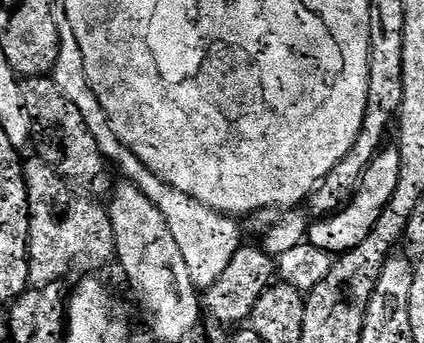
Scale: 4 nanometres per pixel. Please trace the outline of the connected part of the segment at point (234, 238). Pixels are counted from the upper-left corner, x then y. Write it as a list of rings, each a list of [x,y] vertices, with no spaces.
[[[61,25],[58,37],[60,38],[58,61],[54,61],[54,69],[50,76],[54,85],[58,85],[66,101],[70,101],[70,105],[75,105],[78,113],[82,113],[90,133],[94,133],[94,141],[98,141],[105,160],[109,164],[117,163],[121,173],[124,174],[121,176],[138,189],[142,189],[142,193],[146,193],[150,201],[154,201],[154,205],[166,219],[166,225],[170,225],[170,233],[174,233],[174,242],[178,244],[178,249],[182,249],[182,257],[186,257],[186,265],[190,269],[190,277],[196,288],[209,287],[214,281],[218,281],[218,277],[222,277],[226,265],[230,265],[230,257],[234,257],[234,253],[242,245],[242,231],[237,220],[231,215],[223,215],[220,211],[194,201],[166,181],[162,181],[116,136],[98,97],[94,97],[94,89],[90,89],[90,81],[86,81],[82,49],[78,49],[78,37],[74,37],[74,29]]]

